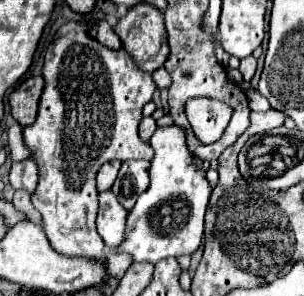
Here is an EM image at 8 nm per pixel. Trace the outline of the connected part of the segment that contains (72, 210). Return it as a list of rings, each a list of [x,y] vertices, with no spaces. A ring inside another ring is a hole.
[[[87,16],[83,20],[67,20],[59,28],[59,38],[45,52],[43,64],[45,90],[41,94],[37,120],[31,126],[23,128],[23,140],[31,152],[31,158],[39,168],[39,186],[31,194],[31,202],[43,216],[43,230],[53,250],[69,258],[91,258],[97,262],[107,262],[107,256],[103,252],[105,244],[95,228],[97,216],[95,174],[109,160],[153,158],[151,146],[139,138],[137,128],[143,118],[141,110],[153,96],[155,82],[151,80],[151,74],[139,70],[133,64],[127,52],[109,50],[101,42],[91,38],[89,28],[93,24],[95,18]]]

